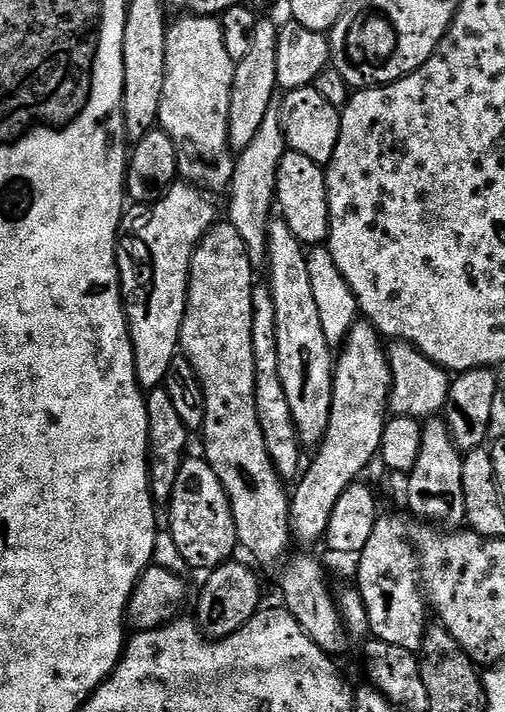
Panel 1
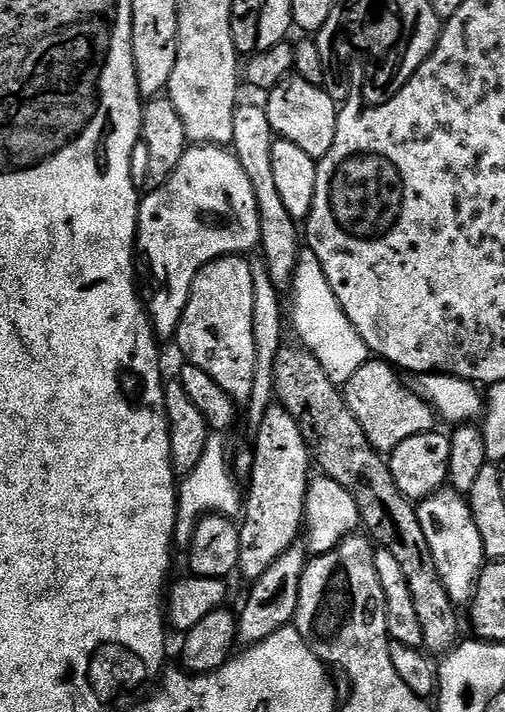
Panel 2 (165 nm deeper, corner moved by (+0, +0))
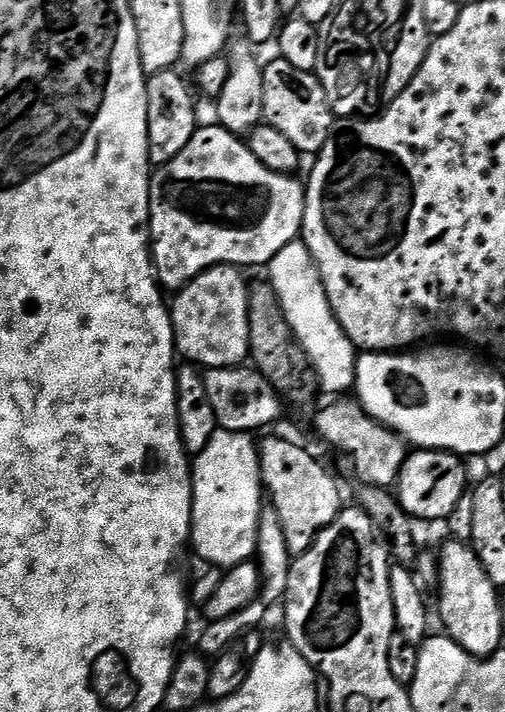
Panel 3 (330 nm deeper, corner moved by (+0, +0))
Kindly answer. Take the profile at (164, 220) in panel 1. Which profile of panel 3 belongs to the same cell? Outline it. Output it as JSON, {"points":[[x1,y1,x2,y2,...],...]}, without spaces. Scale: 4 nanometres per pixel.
{"points":[[219,126,197,127,186,150,182,150,178,158,159,165,150,176,148,227,157,281,165,289,179,290,208,268,271,264,278,250,297,239,304,226,306,188,296,178,287,172,275,172,262,166,262,162,254,158,247,143,237,133,227,132]]}

